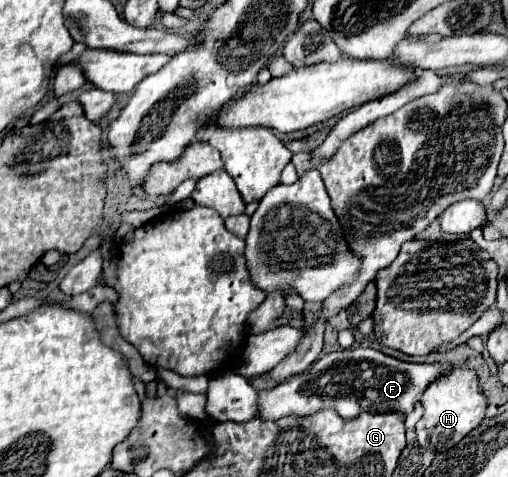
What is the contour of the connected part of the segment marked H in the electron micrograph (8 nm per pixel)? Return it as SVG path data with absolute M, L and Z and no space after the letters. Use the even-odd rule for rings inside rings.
M453 366L435 384L429 384L421 396L425 414L417 422L417 442L421 448L431 452L445 452L465 438L485 418L487 402L479 390L479 376L467 366Z

